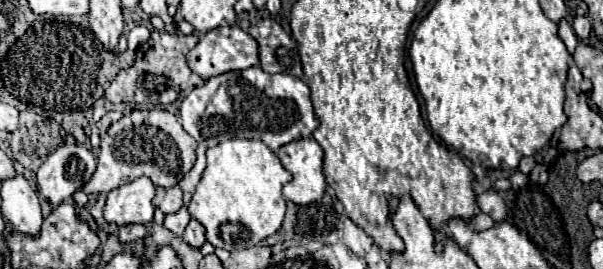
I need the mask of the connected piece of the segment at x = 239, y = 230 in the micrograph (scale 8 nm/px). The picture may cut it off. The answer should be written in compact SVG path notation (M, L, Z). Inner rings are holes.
M227 139L207 149L207 167L189 203L189 215L205 227L205 237L213 247L227 251L253 247L281 229L286 213L281 187L289 179L291 173L263 141Z

